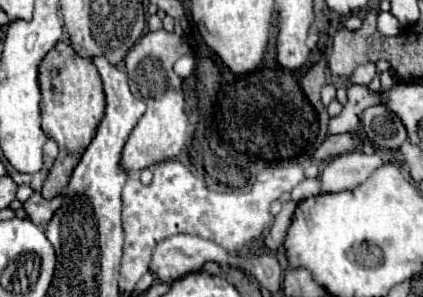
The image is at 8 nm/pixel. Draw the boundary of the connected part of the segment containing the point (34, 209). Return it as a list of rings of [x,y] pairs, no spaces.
[[[34,191],[34,193],[26,199],[26,203],[22,203],[22,207],[24,207],[24,211],[26,211],[26,217],[28,217],[34,225],[46,227],[48,221],[50,221],[50,217],[54,215],[54,211],[58,209],[60,203],[62,203],[62,197],[54,197],[54,199],[50,199],[50,201],[46,201],[40,193]]]

